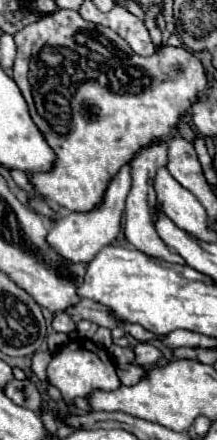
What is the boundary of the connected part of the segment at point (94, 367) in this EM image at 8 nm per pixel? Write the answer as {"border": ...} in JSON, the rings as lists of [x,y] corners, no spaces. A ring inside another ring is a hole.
{"border":[[[73,339],[65,347],[61,347],[47,367],[47,379],[61,391],[67,405],[73,405],[77,397],[89,399],[93,391],[115,391],[117,387],[121,387],[111,355],[107,353],[107,349],[89,339]]]}

